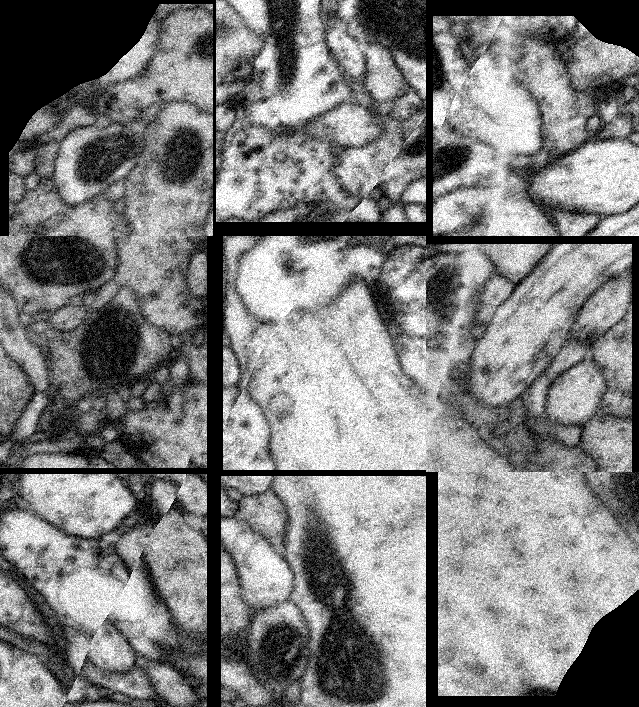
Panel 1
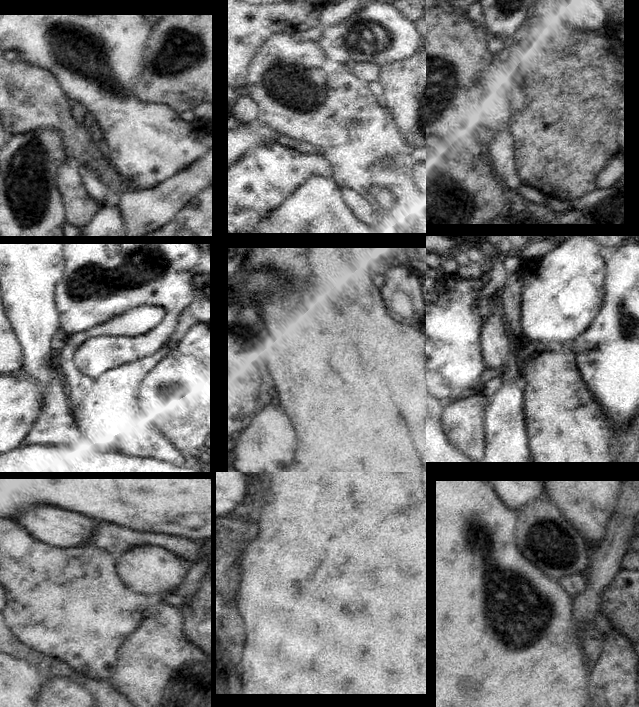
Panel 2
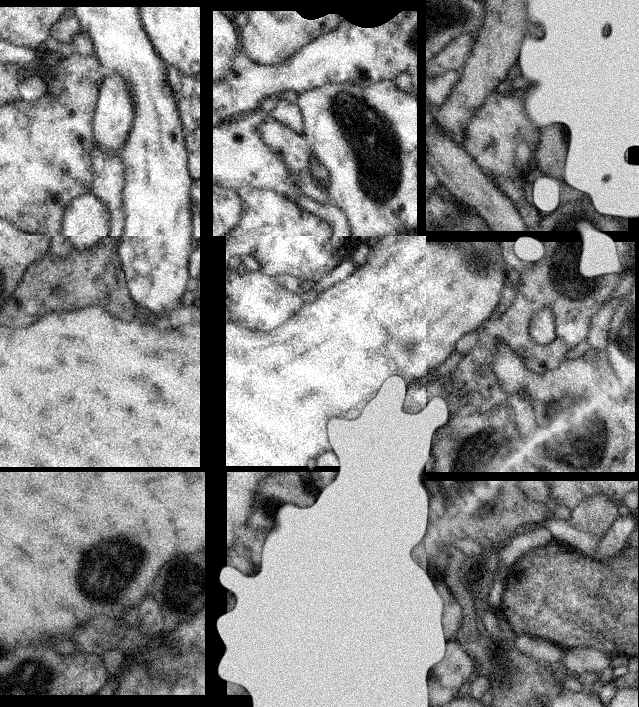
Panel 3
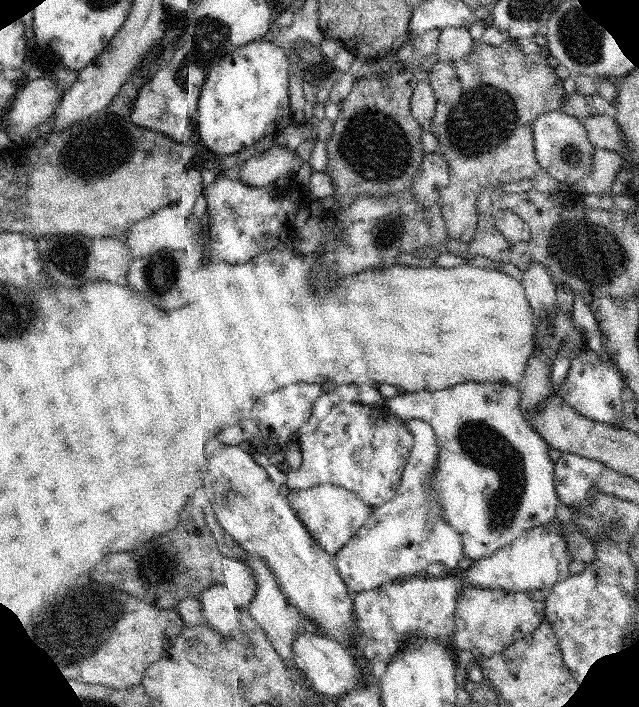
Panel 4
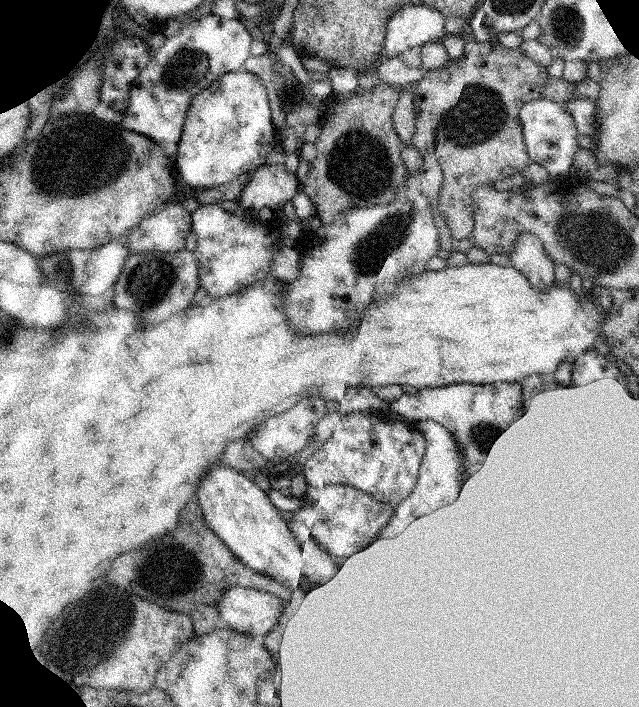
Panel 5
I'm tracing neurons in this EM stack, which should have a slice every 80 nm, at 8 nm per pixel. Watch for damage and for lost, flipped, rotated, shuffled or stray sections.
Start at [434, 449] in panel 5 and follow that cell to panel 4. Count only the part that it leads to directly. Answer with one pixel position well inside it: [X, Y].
[404, 535]

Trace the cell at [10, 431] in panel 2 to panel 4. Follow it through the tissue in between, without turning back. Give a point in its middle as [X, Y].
[418, 690]

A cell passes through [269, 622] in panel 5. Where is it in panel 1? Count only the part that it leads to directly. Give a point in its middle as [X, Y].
[575, 397]

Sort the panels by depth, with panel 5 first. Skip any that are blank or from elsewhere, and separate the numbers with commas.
5, 4, 3, 2, 1

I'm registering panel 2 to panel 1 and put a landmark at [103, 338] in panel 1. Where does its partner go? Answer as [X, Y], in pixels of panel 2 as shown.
[428, 186]

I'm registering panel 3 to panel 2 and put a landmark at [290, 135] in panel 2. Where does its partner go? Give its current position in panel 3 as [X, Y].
[520, 269]

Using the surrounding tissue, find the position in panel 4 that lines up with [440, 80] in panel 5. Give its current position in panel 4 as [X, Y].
[458, 63]

